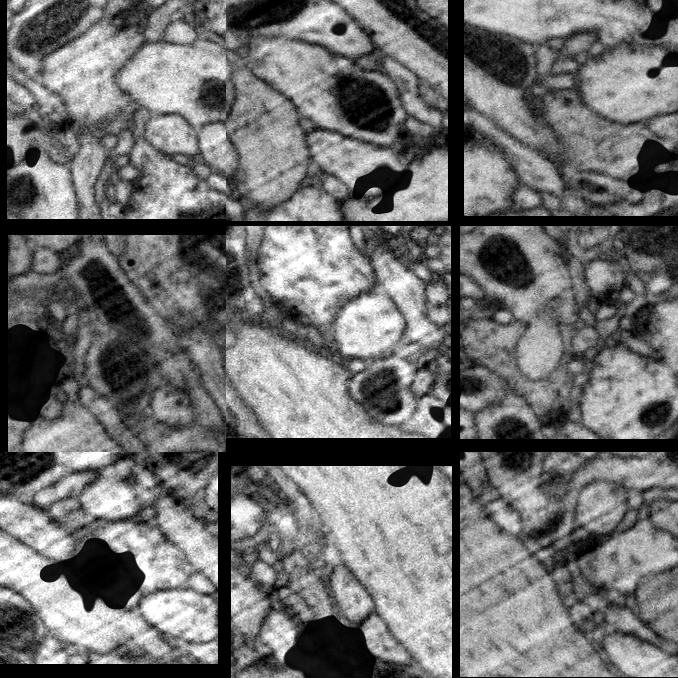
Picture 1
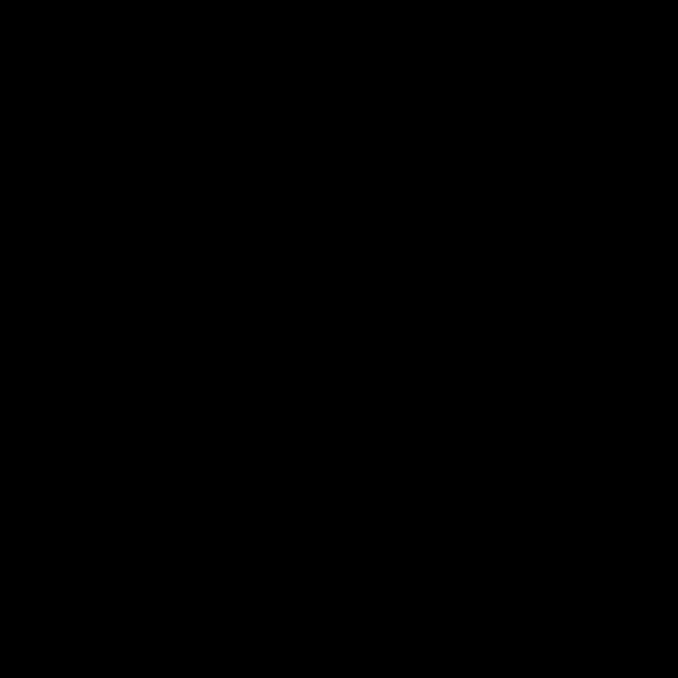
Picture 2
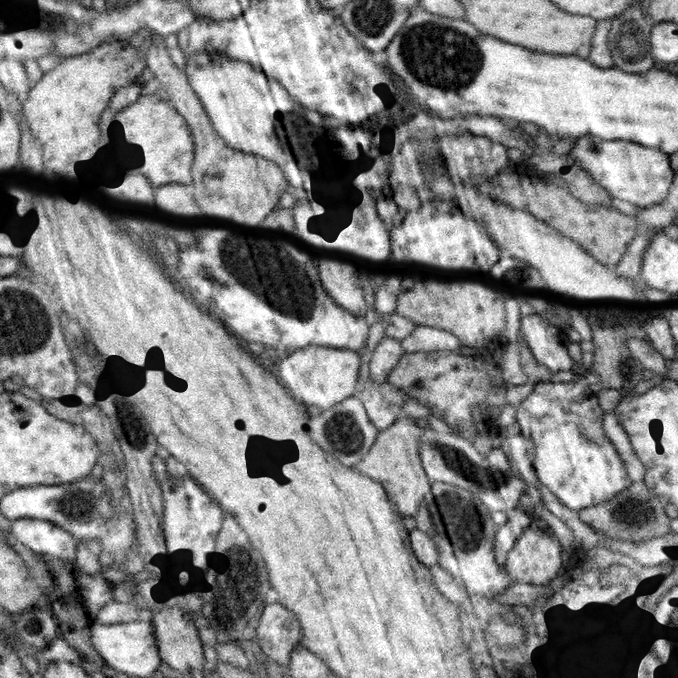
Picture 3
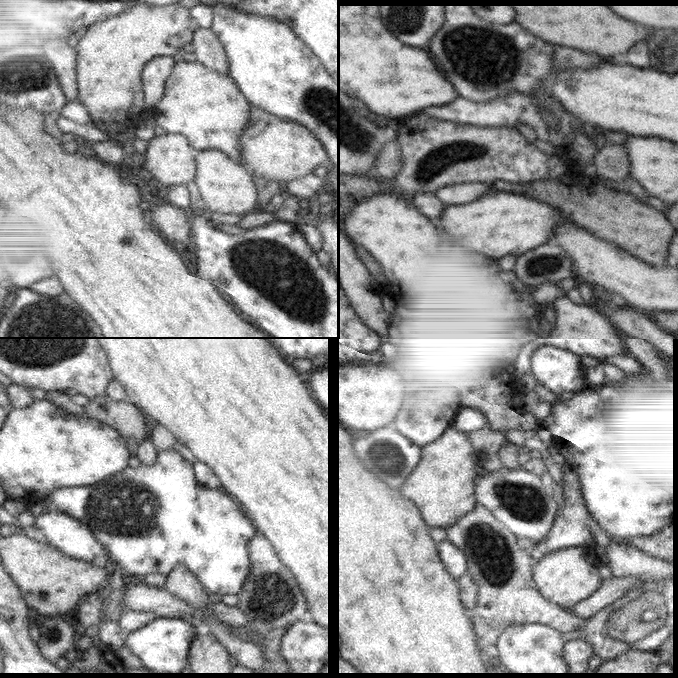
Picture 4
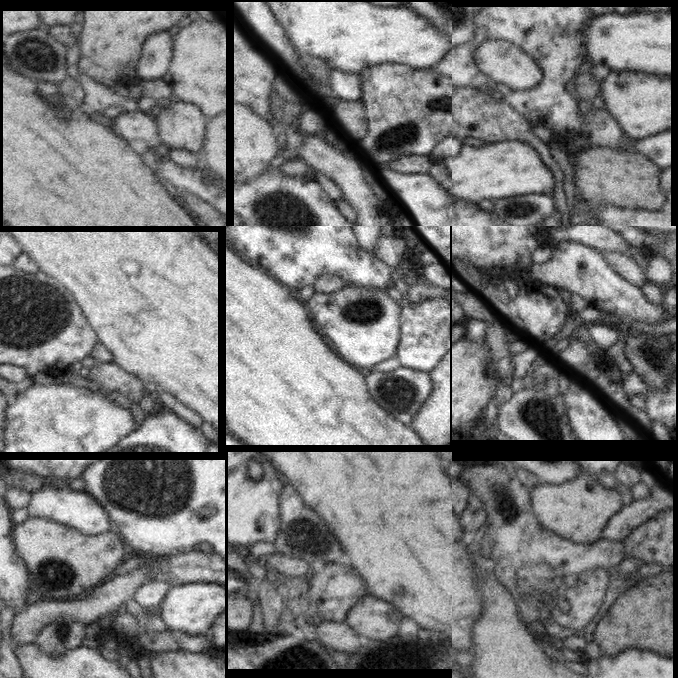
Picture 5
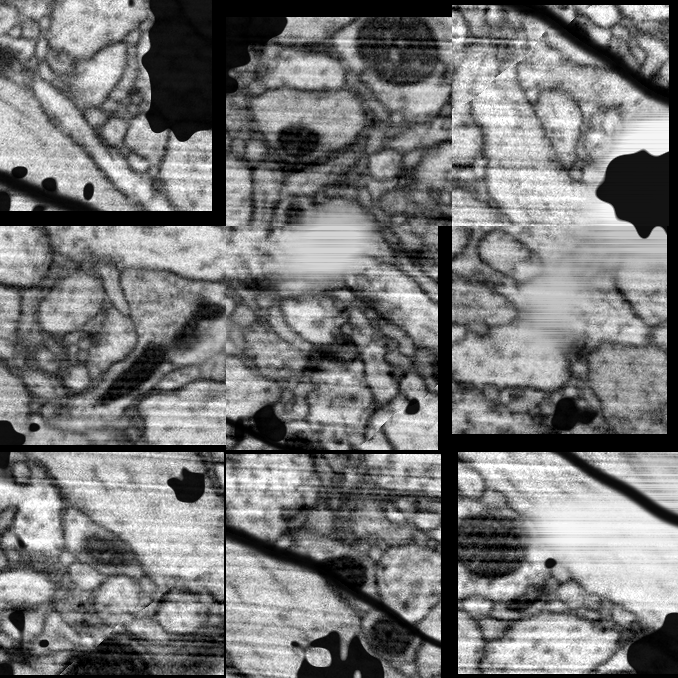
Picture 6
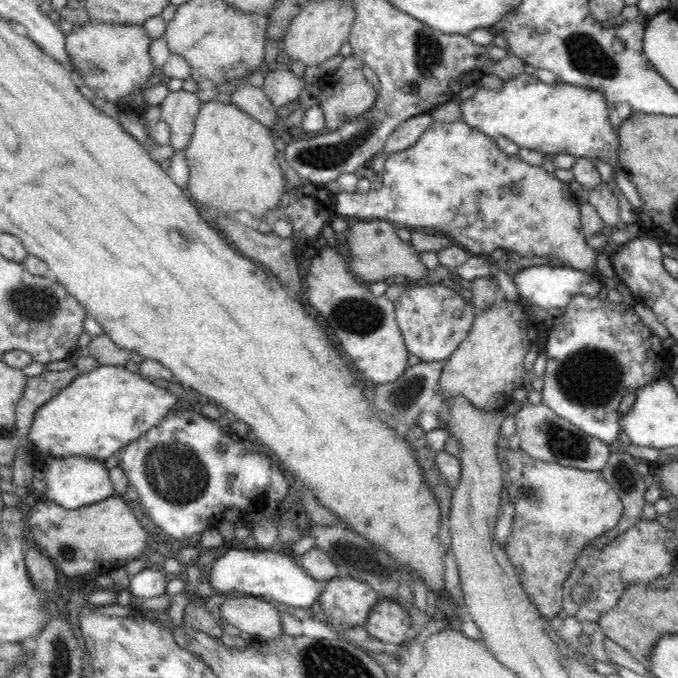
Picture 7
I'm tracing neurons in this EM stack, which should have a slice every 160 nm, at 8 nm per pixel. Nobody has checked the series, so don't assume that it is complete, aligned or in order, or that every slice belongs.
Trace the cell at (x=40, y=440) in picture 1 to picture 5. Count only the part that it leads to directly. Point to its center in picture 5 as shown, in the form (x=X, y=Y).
(x=51, y=429)

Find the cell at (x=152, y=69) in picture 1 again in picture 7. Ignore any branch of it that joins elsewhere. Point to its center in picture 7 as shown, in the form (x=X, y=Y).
(x=221, y=44)

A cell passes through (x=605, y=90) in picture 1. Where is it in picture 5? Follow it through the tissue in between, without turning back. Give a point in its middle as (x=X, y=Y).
(x=642, y=104)

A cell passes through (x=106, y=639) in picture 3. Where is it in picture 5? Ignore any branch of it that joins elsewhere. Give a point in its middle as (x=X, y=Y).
(x=187, y=609)

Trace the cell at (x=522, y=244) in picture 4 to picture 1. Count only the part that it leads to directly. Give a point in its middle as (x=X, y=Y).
(x=468, y=178)

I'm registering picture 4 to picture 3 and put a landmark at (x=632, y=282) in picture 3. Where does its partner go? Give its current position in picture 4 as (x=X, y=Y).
(x=663, y=280)

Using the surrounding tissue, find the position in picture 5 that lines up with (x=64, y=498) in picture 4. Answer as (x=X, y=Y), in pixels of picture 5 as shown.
(x=71, y=474)

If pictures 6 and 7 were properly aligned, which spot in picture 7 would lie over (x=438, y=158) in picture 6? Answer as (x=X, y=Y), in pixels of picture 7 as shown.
(x=206, y=573)

